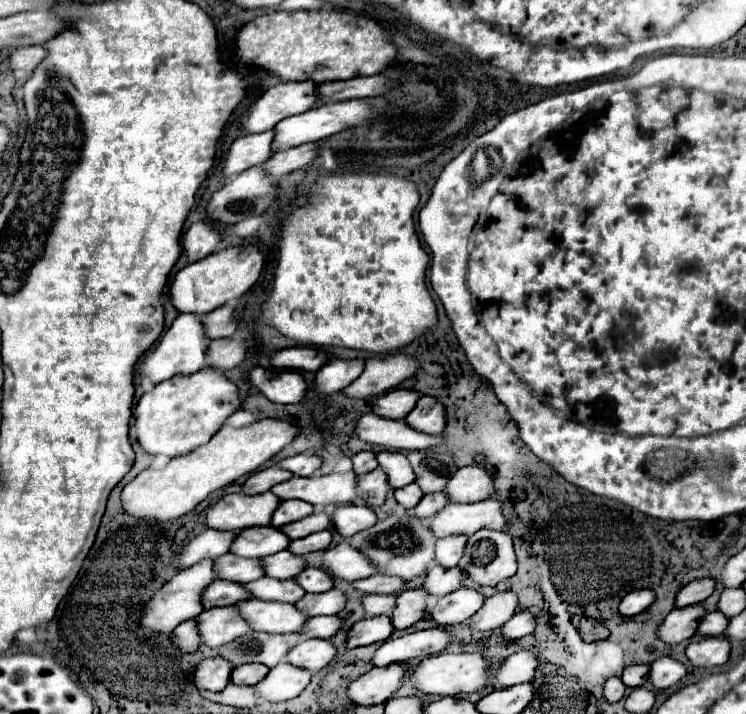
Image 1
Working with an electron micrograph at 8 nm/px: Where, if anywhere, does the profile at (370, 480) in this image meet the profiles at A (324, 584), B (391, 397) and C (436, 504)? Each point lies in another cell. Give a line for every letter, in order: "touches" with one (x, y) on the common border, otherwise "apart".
A: apart
B: apart
C: apart

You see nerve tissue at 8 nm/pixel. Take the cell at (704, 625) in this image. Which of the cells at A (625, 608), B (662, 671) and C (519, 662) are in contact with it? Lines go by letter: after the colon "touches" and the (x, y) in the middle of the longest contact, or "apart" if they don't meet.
A: apart
B: apart
C: apart

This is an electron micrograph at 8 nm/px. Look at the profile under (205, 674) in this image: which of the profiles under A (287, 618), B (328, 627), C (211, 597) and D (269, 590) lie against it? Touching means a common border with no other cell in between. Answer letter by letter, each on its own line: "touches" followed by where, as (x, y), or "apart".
A: apart
B: apart
C: apart
D: apart

